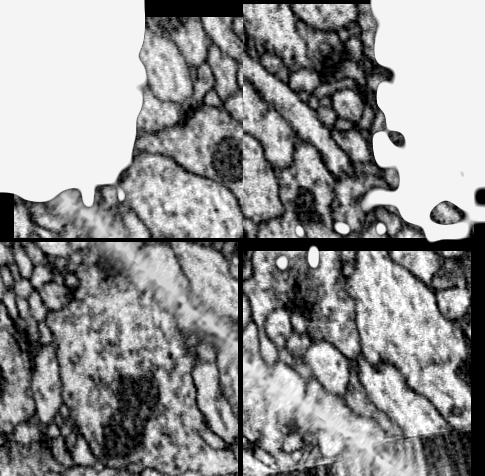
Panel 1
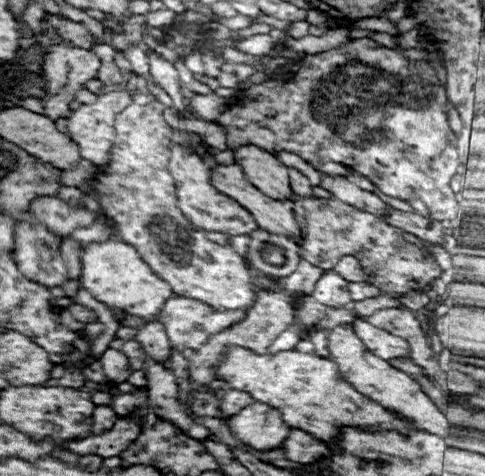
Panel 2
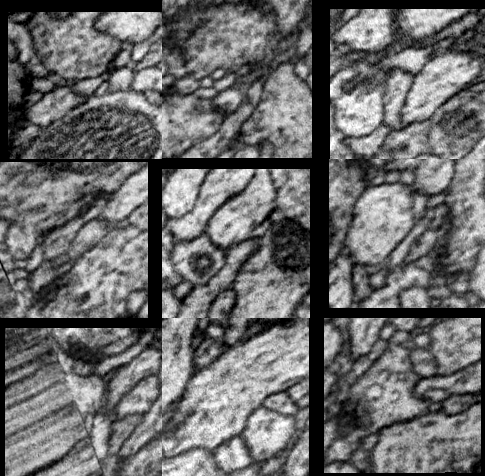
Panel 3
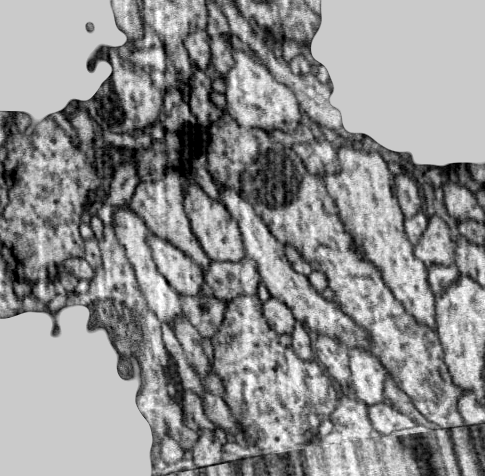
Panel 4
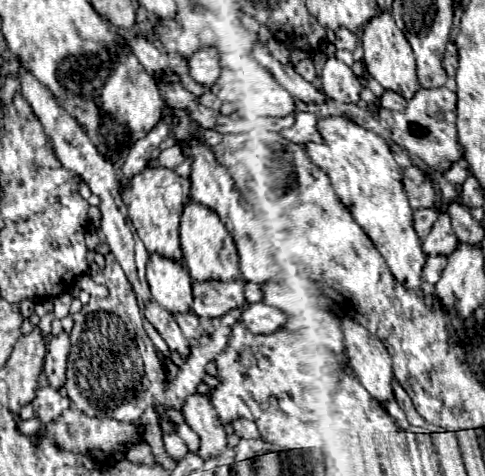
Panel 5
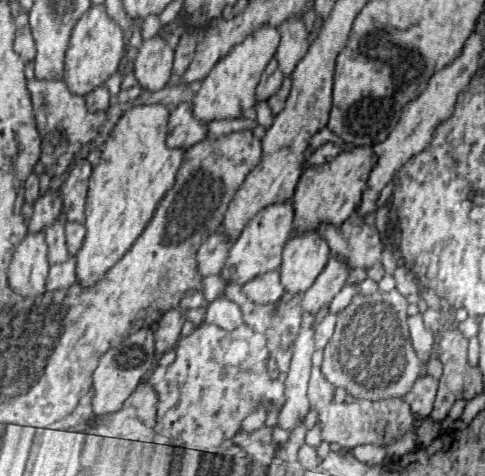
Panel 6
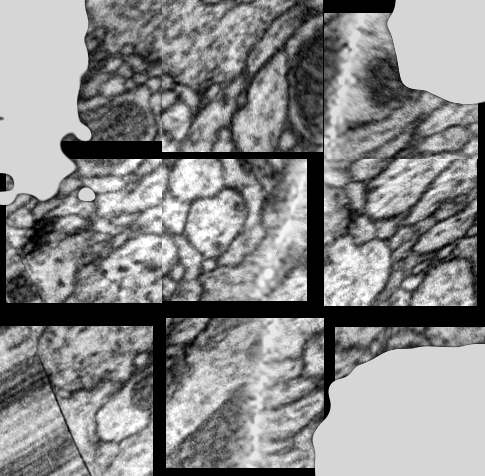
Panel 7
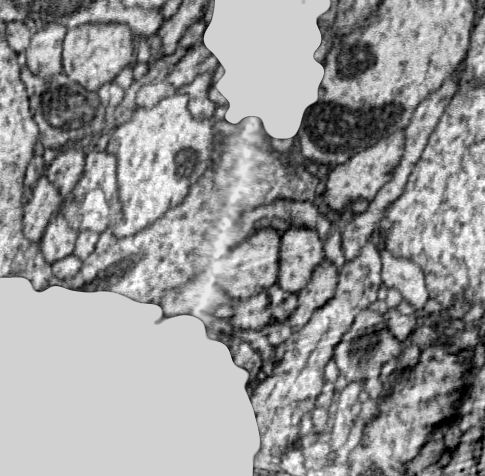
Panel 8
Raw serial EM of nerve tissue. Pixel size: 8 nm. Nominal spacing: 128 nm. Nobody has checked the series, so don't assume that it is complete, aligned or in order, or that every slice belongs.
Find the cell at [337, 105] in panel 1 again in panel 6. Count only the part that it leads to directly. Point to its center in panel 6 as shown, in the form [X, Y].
[152, 67]

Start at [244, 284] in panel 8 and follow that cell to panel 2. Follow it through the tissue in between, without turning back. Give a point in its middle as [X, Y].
[201, 204]

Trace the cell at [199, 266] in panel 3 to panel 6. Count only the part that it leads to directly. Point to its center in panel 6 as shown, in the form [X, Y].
[264, 289]

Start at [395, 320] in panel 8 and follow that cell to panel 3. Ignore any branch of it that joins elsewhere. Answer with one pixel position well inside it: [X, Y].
[52, 107]

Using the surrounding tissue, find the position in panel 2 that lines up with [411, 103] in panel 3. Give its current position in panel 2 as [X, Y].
[45, 134]

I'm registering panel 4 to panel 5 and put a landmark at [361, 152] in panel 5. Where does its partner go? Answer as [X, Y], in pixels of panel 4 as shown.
[359, 161]

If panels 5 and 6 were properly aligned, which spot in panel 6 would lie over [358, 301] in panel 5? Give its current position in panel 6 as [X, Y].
[125, 319]

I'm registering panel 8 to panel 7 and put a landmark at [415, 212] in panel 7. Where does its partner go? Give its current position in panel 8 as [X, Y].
[197, 69]

